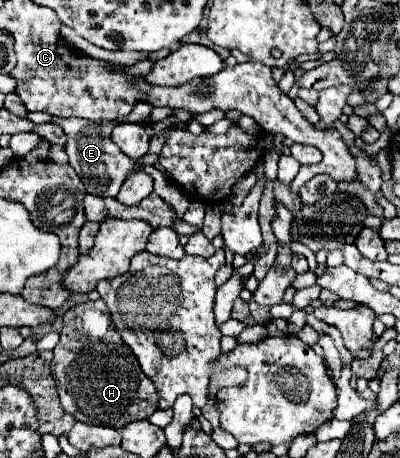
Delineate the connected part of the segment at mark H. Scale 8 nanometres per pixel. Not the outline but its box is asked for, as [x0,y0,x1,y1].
[51,300,159,428]

